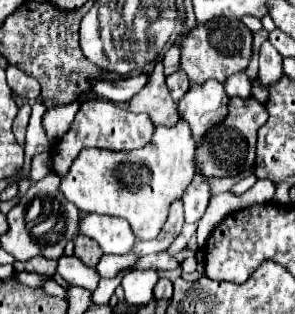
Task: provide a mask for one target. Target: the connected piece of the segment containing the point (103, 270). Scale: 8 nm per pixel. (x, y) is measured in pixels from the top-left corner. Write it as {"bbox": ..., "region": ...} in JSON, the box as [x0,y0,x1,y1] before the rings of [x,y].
{"bbox":[96,254,138,278],"region":[[[104,254],[102,260],[98,262],[96,270],[100,274],[100,278],[114,278],[122,268],[134,264],[138,260],[136,254],[126,254],[126,256],[112,256],[112,254]]]}

